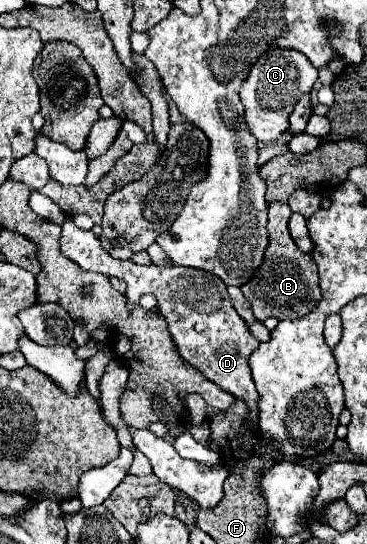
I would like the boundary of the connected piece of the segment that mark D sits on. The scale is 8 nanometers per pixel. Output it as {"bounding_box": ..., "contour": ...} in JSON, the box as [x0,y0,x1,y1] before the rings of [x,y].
{"bounding_box":[60,217,260,445],"contour":[[[67,217],[61,227],[60,249],[68,259],[72,259],[84,271],[114,275],[126,281],[128,305],[138,305],[144,293],[154,295],[158,301],[158,311],[168,323],[168,331],[176,343],[180,357],[188,365],[198,369],[208,381],[216,383],[226,393],[234,395],[236,399],[242,399],[248,405],[248,417],[246,417],[248,423],[242,425],[242,429],[238,429],[236,435],[238,445],[242,445],[242,441],[246,441],[246,431],[258,429],[258,393],[250,375],[248,357],[260,345],[260,341],[250,335],[246,323],[242,321],[242,317],[238,317],[236,309],[230,305],[230,295],[226,291],[226,285],[212,273],[206,273],[202,269],[158,267],[158,265],[144,267],[132,261],[114,259],[100,247],[98,237],[91,230],[78,229],[71,217],[70,219]]]}

